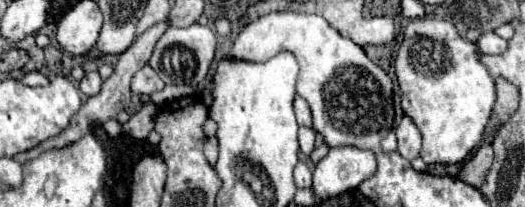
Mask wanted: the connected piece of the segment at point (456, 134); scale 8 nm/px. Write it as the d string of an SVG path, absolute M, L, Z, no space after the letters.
M413 19L395 59L401 105L423 133L425 163L461 163L479 145L495 105L495 83L479 61L479 47L459 37L451 21Z

